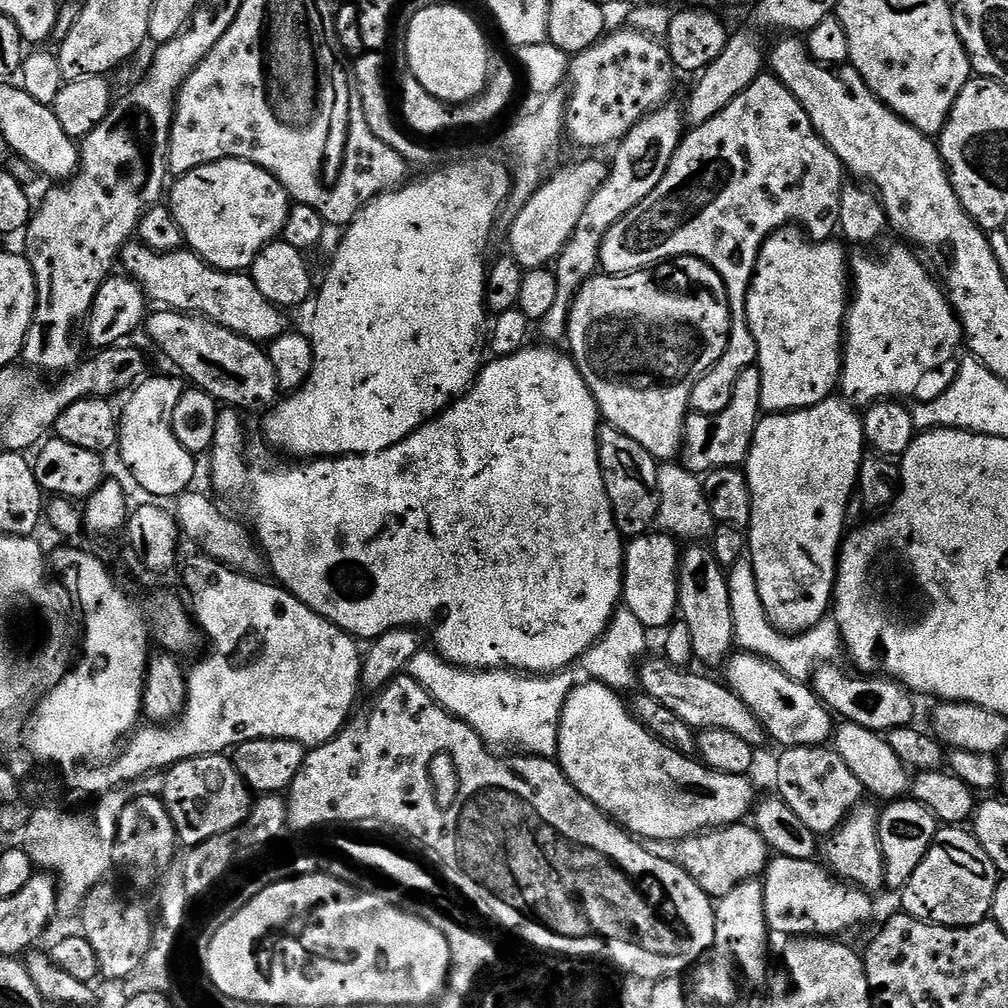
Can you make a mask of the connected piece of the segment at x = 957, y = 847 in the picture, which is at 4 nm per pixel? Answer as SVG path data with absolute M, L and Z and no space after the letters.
M944 826L937 831L926 858L922 858L918 870L914 870L910 882L902 889L903 911L931 924L965 928L989 919L997 883L994 862L990 862L990 854L982 850L971 831Z

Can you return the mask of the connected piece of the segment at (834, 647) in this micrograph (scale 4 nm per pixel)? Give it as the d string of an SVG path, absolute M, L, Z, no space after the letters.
M742 558L727 569L728 589L730 590L730 610L734 610L735 643L745 652L753 652L770 661L778 670L782 670L790 678L808 682L822 662L836 662L842 656L842 641L835 619L825 618L815 624L809 632L789 635L780 632L766 618L766 610L758 598L758 586L754 578L752 561Z

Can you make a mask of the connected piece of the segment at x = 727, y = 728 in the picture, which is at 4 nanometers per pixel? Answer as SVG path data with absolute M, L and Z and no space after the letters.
M663 658L647 660L645 659L638 668L639 687L650 698L658 698L658 702L662 702L666 710L678 714L678 718L682 718L686 726L694 730L738 734L742 742L753 746L759 746L766 740L764 727L762 722L758 722L754 710L750 710L750 706L746 706L746 702L742 702L742 698L738 698L738 694L734 694L727 683L720 681L719 684L718 681L711 680L700 672L675 668L669 660Z

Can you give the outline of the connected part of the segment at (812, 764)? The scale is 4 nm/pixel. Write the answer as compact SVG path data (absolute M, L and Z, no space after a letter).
M813 746L811 748L794 748L785 747L784 752L780 756L780 761L776 764L776 788L780 799L786 802L786 806L790 810L794 810L794 814L798 814L798 818L802 818L802 822L806 822L806 826L810 826L810 830L816 832L817 837L824 838L836 831L843 824L846 817L856 809L857 804L861 803L865 790L858 782L858 778L854 778L854 770L850 770L850 766L846 766L846 762L840 757L836 751L828 746Z

